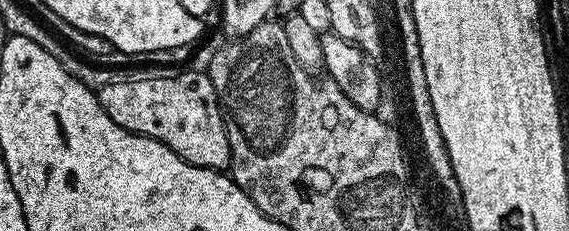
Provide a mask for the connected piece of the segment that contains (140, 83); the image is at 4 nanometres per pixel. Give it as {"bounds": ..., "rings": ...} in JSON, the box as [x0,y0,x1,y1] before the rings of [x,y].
{"bounds":[98,70,232,172],"rings":[[[188,70],[173,78],[147,76],[127,84],[106,84],[98,91],[98,97],[114,124],[166,144],[182,160],[207,170],[224,172],[231,167],[232,153],[224,115],[207,73],[195,74]]]}

